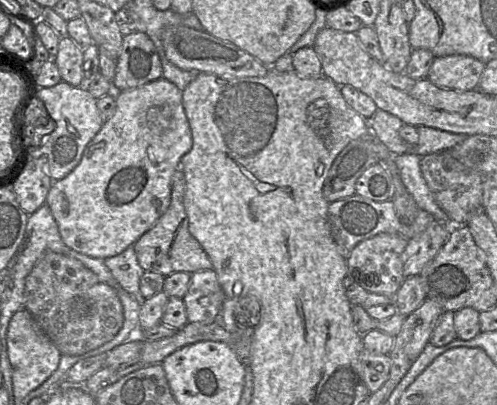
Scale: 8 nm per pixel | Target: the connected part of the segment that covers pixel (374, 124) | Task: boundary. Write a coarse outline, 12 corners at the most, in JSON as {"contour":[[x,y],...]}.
{"contour":[[378,109],[366,119],[370,130],[394,155],[410,152],[399,135],[404,123]]}

